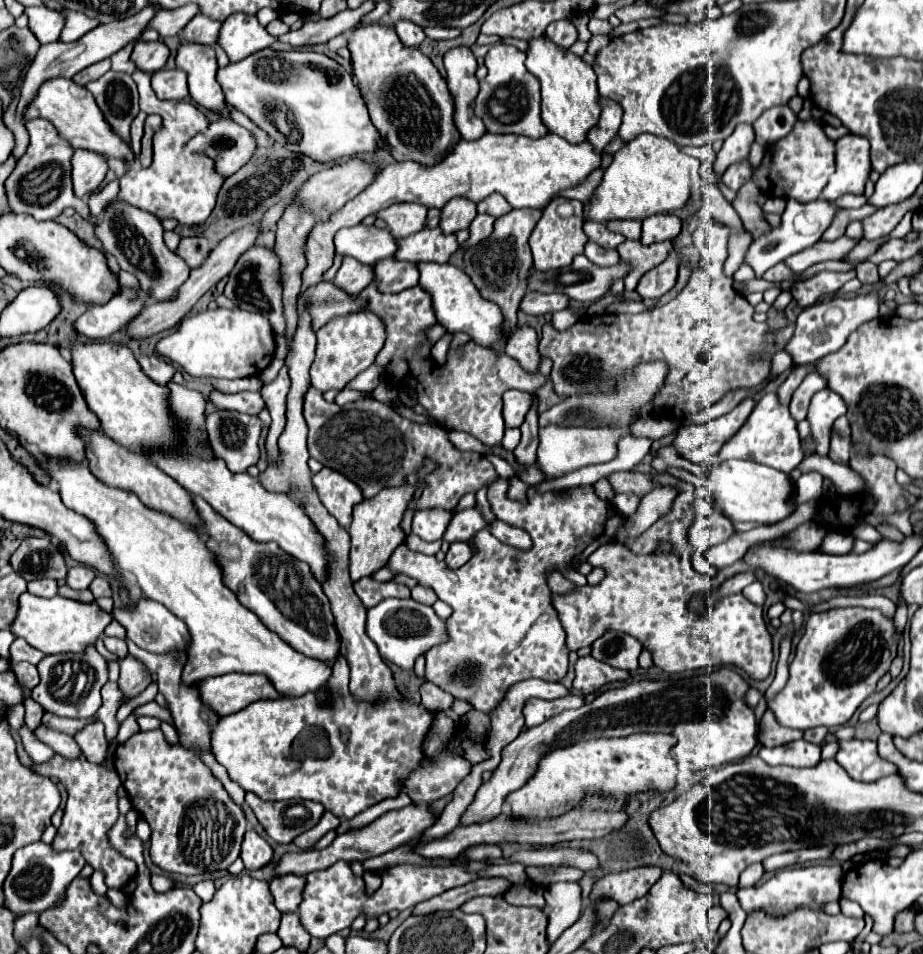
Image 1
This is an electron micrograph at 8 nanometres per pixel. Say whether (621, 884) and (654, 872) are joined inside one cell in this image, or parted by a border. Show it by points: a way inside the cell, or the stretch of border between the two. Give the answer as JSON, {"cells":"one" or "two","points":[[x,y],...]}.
{"cells":"one","points":[[629,878]]}

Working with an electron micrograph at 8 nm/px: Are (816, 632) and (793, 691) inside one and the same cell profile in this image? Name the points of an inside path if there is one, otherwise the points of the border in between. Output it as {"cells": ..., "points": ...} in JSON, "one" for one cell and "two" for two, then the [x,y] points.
{"cells":"one","points":[[820,656],[795,688]]}

